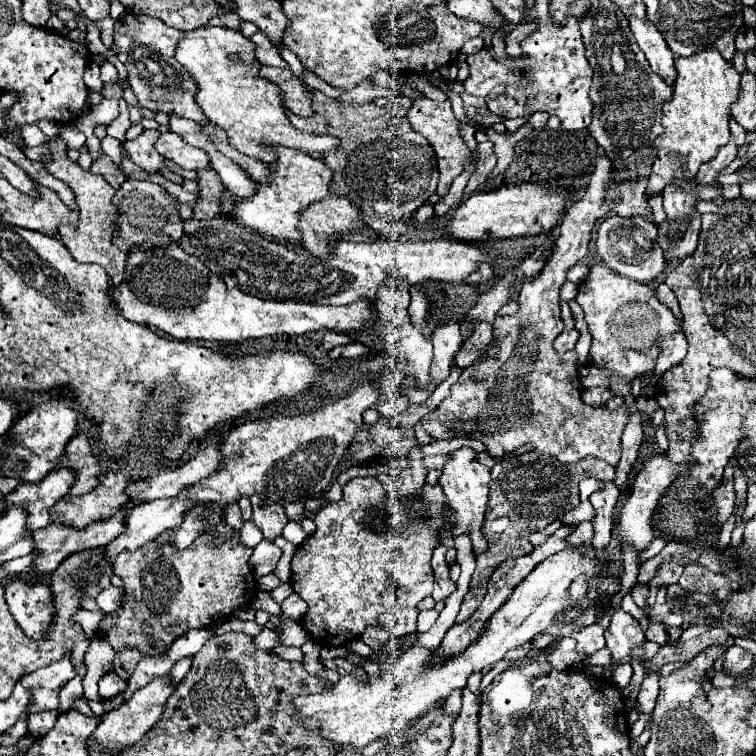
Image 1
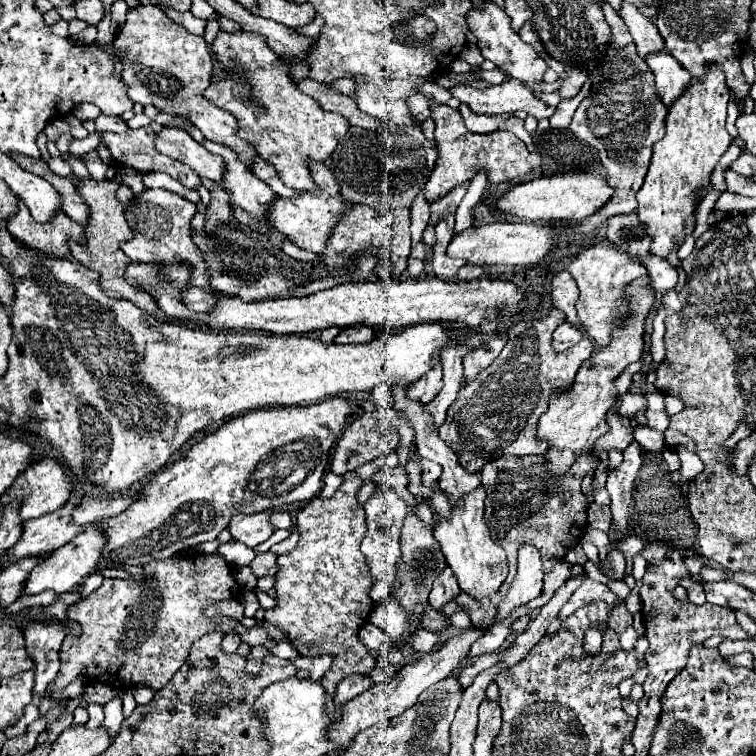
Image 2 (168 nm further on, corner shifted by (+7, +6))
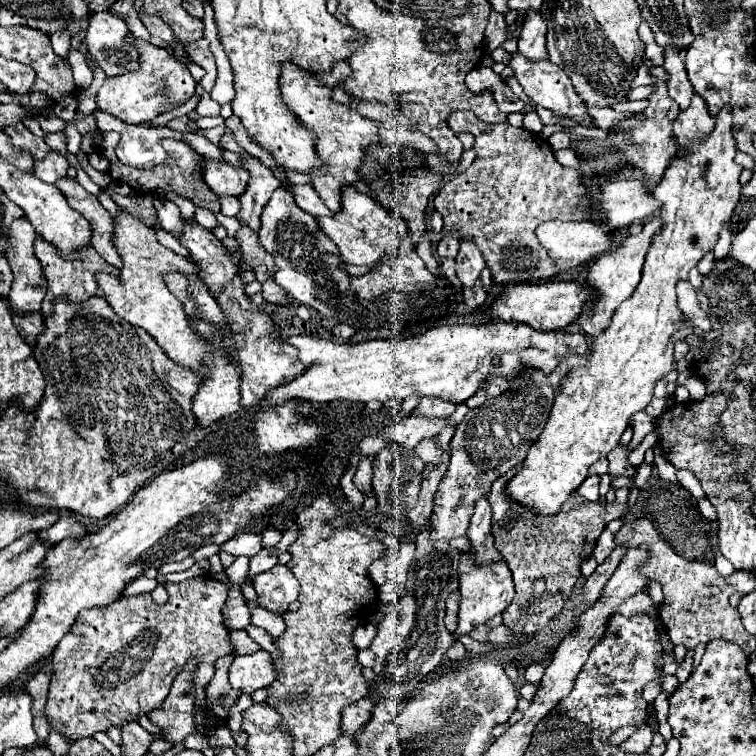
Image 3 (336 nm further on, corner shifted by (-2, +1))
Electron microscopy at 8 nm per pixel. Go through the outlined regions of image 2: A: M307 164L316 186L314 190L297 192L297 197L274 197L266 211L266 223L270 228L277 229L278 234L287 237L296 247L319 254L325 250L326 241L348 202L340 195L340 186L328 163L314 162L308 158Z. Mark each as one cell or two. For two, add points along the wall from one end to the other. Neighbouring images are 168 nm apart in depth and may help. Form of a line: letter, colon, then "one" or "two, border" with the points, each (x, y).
A: one

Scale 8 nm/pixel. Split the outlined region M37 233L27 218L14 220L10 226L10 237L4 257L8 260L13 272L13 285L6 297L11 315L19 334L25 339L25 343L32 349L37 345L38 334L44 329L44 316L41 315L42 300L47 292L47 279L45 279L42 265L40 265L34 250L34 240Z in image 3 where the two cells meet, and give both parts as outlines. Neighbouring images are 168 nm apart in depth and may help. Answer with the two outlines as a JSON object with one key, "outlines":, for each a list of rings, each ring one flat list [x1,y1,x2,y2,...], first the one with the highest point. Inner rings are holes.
{"outlines":[[[27,218,14,220,10,226,10,237,4,257,8,260,9,266,13,272,13,285,11,291,6,297,10,311,17,314,28,314,32,312,40,312,42,308,42,300,47,292,47,279,45,279,42,265,40,265,34,250,34,240,37,233,33,229,33,225]],[[11,311,11,315,19,334,25,339,25,343,35,349,38,334,42,333,44,329,44,316,41,315,41,312,17,314,13,311]]]}

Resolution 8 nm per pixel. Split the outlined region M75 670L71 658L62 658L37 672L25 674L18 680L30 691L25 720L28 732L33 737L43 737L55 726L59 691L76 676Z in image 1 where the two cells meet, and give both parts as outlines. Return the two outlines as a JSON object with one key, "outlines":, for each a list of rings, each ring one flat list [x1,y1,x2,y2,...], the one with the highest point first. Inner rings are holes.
{"outlines":[[[62,658,37,672,25,674,18,680,30,691,30,703,25,716,58,708,58,697,65,685,76,676,71,658]],[[57,710,44,711,25,716,28,732,35,738,43,737,55,726,58,716]]]}

